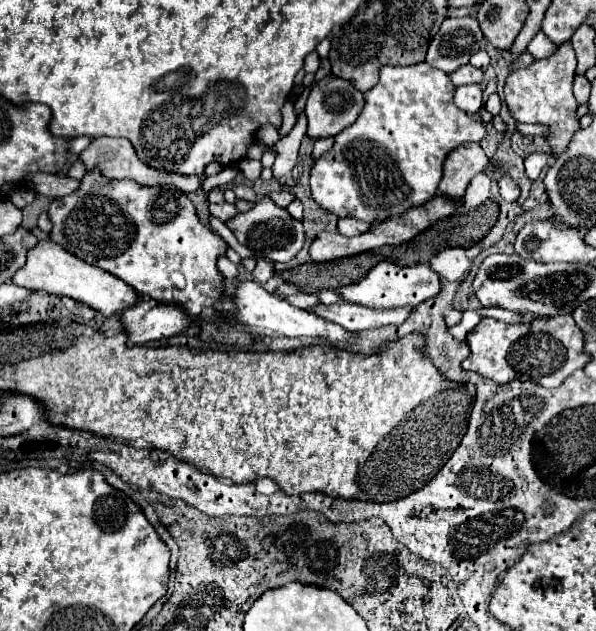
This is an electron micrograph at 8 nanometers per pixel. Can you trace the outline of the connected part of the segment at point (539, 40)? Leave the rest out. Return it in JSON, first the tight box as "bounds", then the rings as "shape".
{"bounds":[527,31,557,59],"shape":[[[539,31],[539,33],[531,39],[531,43],[529,43],[529,47],[527,47],[527,51],[531,51],[537,59],[543,59],[543,57],[551,55],[555,49],[557,49],[557,45],[551,45],[551,41],[547,41],[547,35],[545,35],[543,31]]]}

